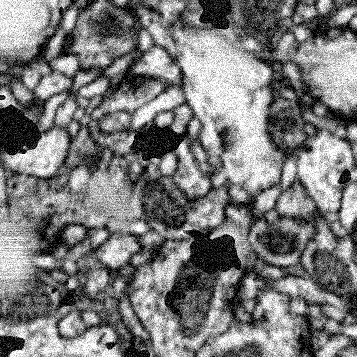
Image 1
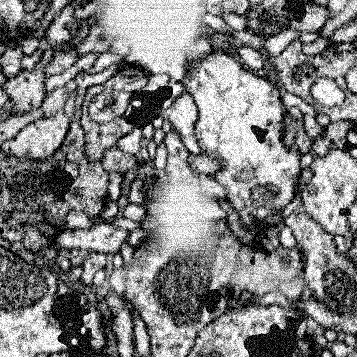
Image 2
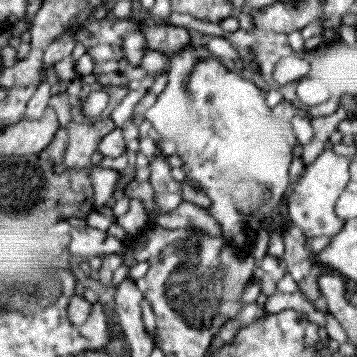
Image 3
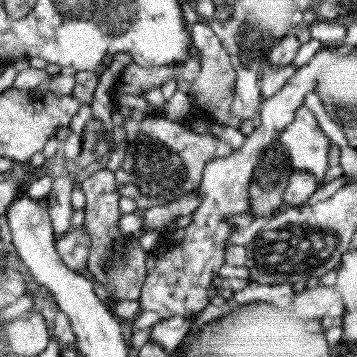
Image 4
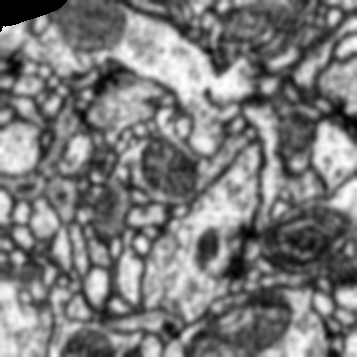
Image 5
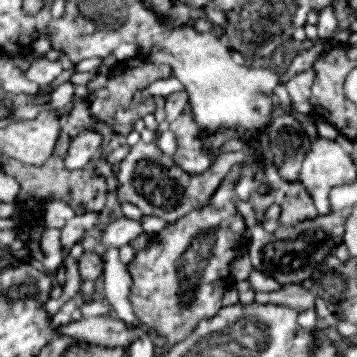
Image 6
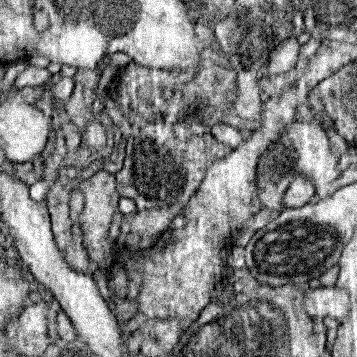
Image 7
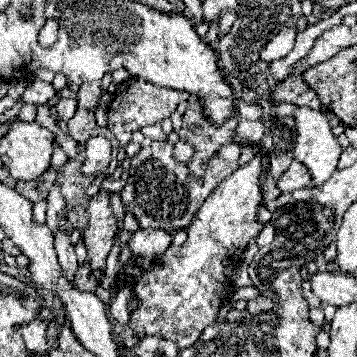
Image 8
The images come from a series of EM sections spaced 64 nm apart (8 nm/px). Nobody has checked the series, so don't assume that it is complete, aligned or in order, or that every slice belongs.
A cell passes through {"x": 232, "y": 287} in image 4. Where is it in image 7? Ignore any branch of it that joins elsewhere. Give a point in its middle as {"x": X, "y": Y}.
{"x": 243, "y": 285}

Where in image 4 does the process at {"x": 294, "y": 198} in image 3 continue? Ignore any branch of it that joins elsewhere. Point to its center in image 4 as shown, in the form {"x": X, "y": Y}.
{"x": 308, "y": 148}

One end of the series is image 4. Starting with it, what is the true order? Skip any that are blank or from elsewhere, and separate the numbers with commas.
4, 7, 8, 5, 6, 1, 2, 3

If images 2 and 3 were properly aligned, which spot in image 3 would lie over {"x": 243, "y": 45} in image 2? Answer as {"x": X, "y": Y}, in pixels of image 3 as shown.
{"x": 229, "y": 44}

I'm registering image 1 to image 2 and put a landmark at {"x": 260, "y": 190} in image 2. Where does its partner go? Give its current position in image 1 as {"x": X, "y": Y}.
{"x": 254, "y": 175}

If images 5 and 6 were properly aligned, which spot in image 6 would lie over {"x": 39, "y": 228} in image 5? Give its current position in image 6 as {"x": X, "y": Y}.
{"x": 50, "y": 216}

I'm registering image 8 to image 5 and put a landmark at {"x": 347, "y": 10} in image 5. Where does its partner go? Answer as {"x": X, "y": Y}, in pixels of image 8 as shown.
{"x": 333, "y": 5}

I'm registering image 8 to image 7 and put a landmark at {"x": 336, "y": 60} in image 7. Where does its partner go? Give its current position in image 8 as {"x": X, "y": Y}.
{"x": 333, "y": 43}

